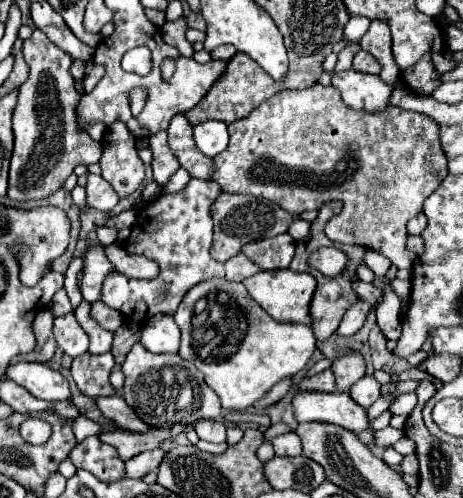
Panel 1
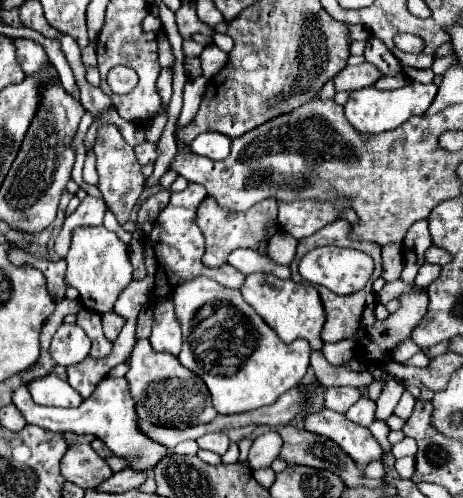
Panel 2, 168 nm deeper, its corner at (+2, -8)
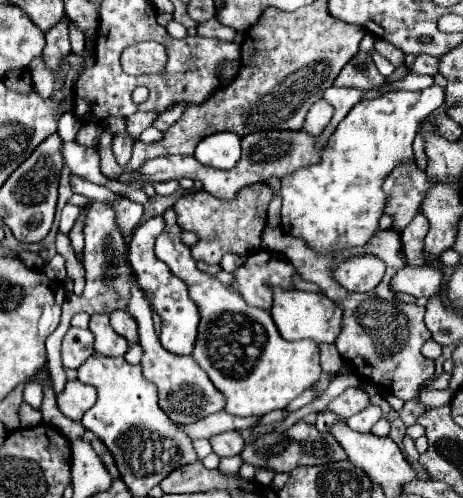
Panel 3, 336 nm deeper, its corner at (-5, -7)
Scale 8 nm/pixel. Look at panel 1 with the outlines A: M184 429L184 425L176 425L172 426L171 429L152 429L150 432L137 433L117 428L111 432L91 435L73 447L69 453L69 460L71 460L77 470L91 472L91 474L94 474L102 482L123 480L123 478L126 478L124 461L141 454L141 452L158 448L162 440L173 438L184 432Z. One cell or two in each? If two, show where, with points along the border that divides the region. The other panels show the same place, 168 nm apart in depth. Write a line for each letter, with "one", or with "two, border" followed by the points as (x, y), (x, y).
A: two, border (98, 435), (103, 442), (109, 444), (124, 460)

